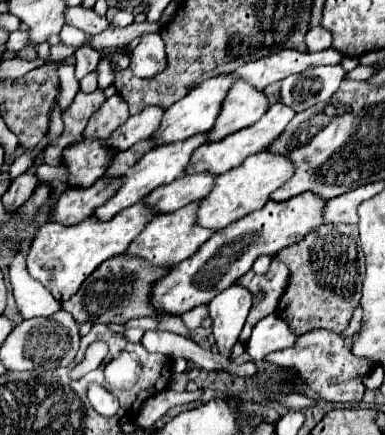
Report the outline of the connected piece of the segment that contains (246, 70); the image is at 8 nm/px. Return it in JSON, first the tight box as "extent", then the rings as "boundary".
{"extent":[234,47,344,91],"boundary":[[[332,47],[318,53],[300,53],[296,49],[280,49],[272,55],[254,59],[238,67],[234,73],[240,75],[240,79],[250,83],[252,87],[262,91],[266,89],[266,85],[282,81],[288,75],[302,73],[318,65],[340,65],[342,59],[344,59],[344,53]]]}

